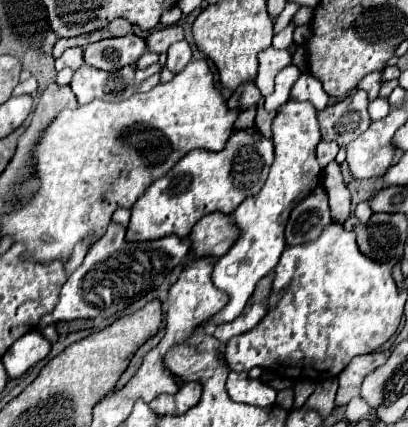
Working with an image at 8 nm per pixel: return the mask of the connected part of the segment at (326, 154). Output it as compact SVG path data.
M320 141L316 147L316 157L318 157L320 167L326 167L330 161L334 161L338 151L340 151L340 147L336 141Z

